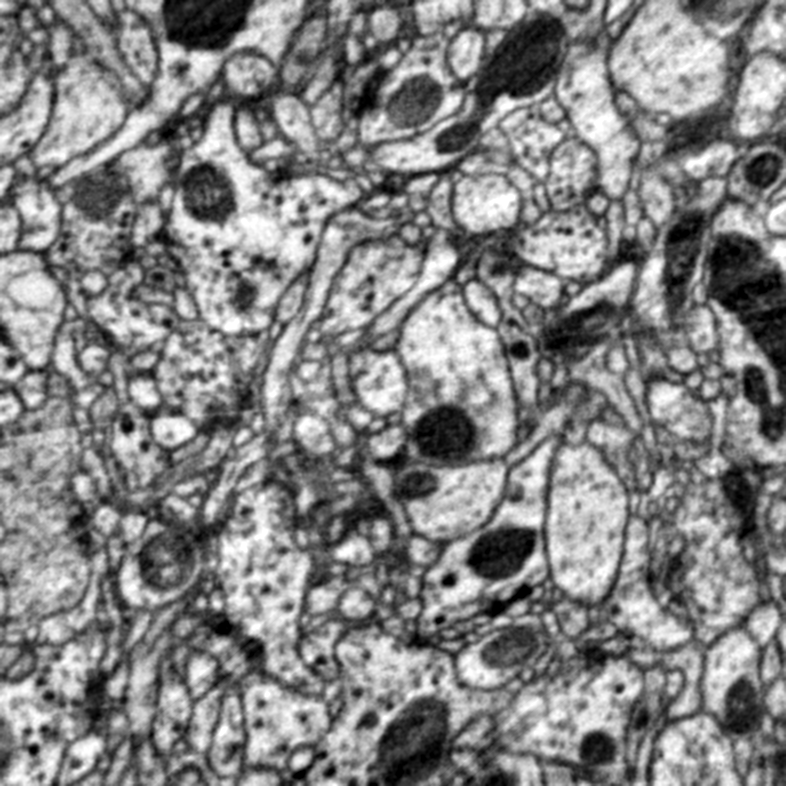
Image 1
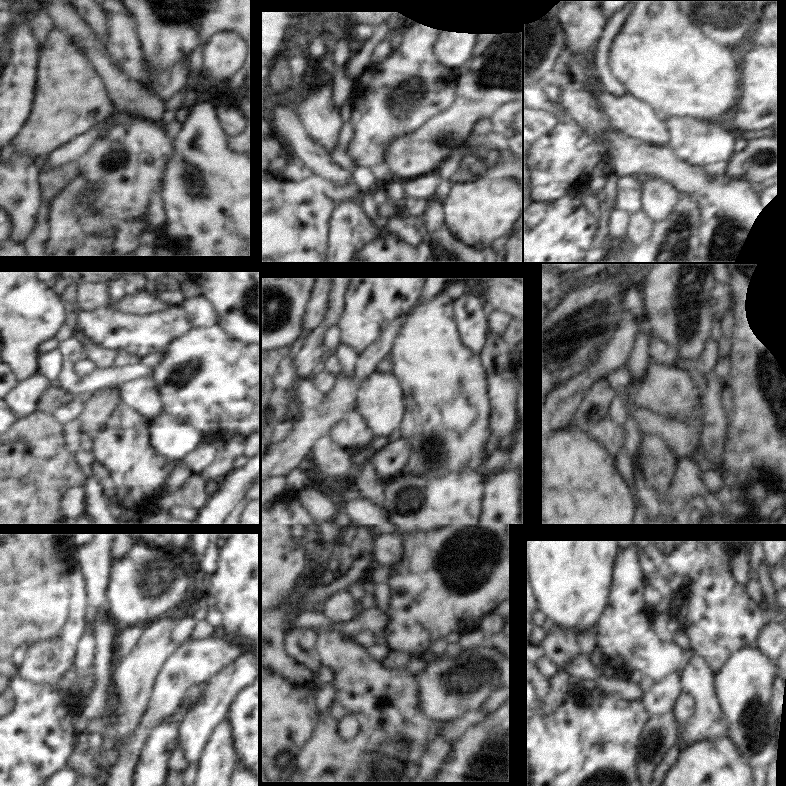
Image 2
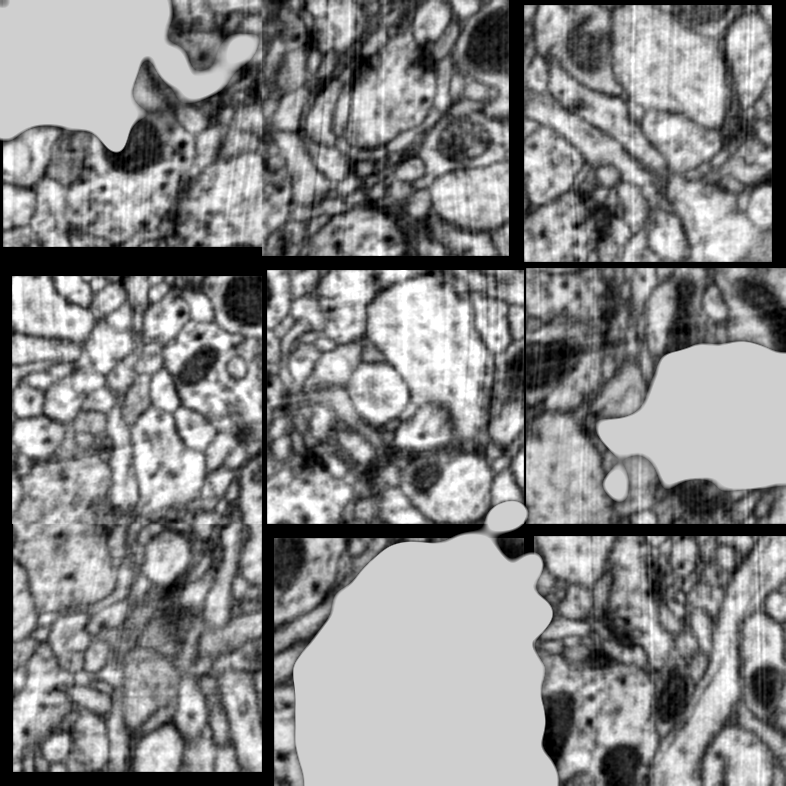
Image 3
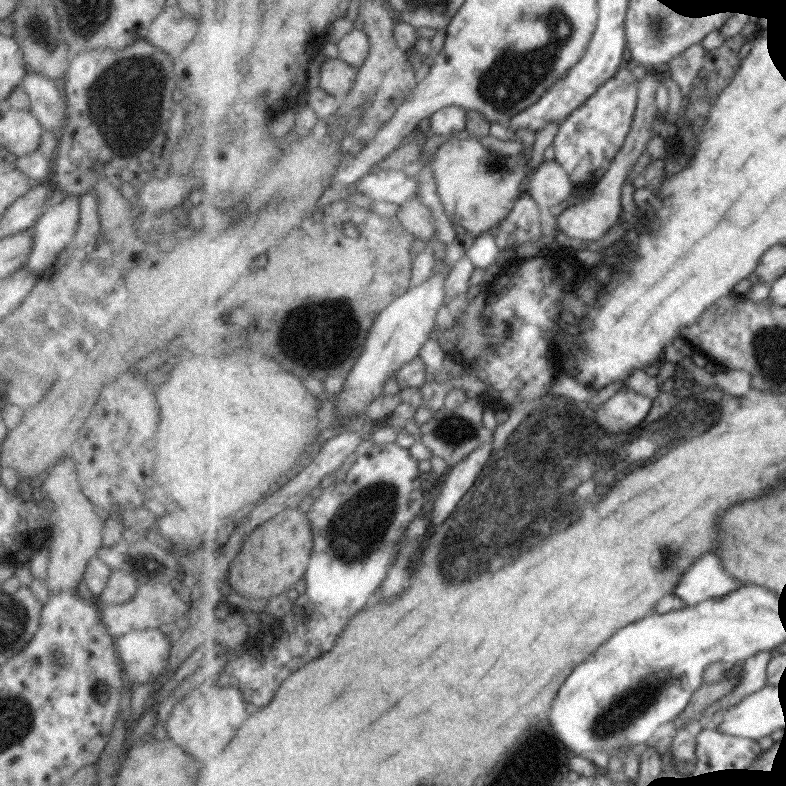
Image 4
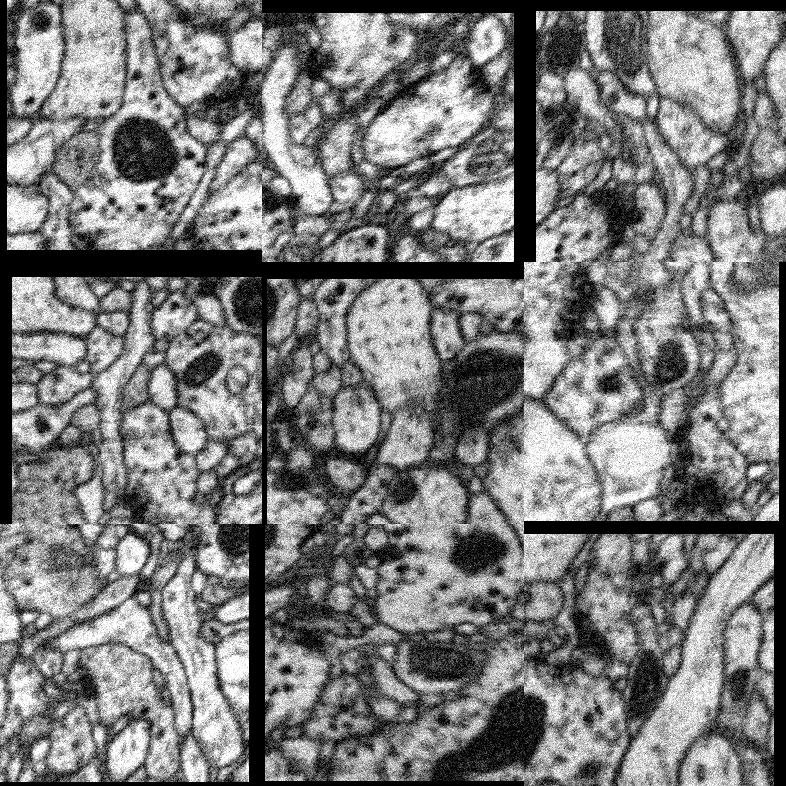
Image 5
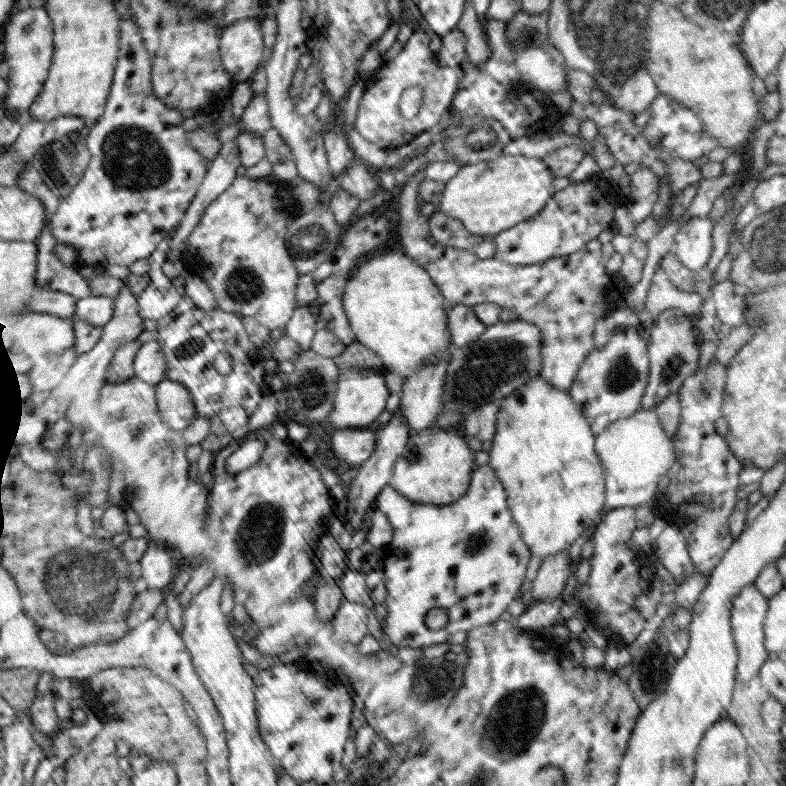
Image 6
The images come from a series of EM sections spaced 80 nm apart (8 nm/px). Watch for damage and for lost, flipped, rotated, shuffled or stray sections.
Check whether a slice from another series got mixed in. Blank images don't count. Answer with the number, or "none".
4

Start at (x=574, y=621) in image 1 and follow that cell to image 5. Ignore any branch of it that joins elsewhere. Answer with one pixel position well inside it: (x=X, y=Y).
(x=545, y=603)

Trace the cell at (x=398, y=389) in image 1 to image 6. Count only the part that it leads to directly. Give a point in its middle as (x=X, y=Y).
(x=362, y=394)

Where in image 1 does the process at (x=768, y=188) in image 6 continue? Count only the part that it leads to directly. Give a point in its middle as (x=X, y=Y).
(x=783, y=218)

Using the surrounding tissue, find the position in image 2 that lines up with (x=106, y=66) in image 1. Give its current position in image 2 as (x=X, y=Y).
(x=83, y=58)

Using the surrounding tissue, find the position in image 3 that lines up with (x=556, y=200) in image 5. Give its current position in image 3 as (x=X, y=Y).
(x=534, y=198)

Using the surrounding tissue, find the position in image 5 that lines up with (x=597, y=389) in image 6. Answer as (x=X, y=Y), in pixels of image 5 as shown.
(x=577, y=391)

